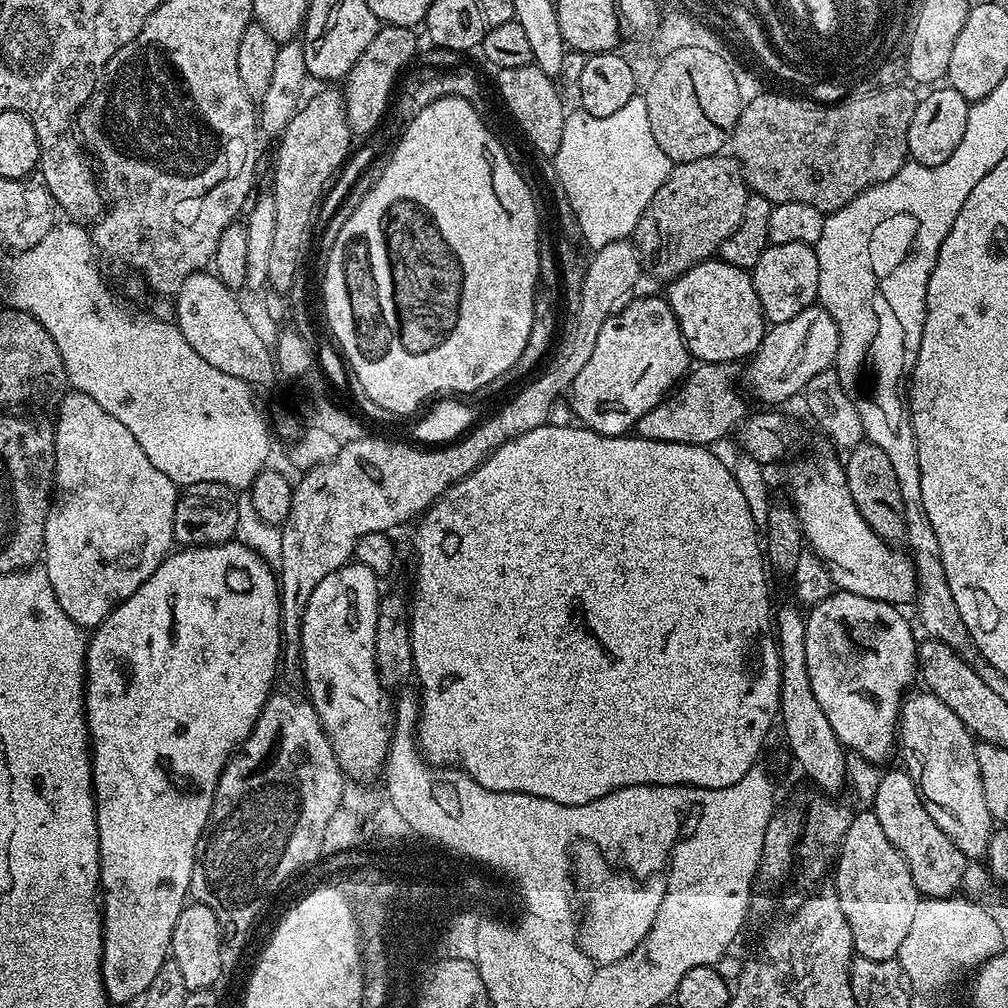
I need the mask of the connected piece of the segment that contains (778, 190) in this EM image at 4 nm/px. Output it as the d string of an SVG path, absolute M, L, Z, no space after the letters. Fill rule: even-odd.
M764 92L741 107L730 148L740 161L749 189L757 196L765 196L773 206L782 202L806 202L822 213L836 212L865 192L871 184L881 184L898 174L898 170L909 159L910 118L914 118L916 106L902 104L892 110L888 104L886 110L880 108L880 116L864 116L864 110L838 114L800 114L800 98Z

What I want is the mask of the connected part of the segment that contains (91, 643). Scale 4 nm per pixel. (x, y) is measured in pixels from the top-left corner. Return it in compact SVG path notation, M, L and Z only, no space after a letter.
M239 542L207 544L201 548L173 551L150 574L150 578L130 598L126 598L96 625L87 637L88 652L84 656L84 716L88 720L88 739L92 753L92 793L96 796L96 821L100 847L100 890L102 893L102 923L104 926L104 961L100 969L104 992L113 1005L139 1001L150 982L157 977L159 967L169 959L174 934L174 922L184 908L192 887L192 871L209 825L212 799L228 759L252 732L262 706L274 691L272 679L278 676L278 661L282 656L282 621L280 618L280 585L273 565L252 548Z

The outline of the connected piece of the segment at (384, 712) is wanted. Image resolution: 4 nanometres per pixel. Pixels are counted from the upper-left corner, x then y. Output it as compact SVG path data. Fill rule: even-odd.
M349 562L344 567L334 570L334 574L326 574L326 578L322 578L322 582L318 582L318 586L314 586L314 594L310 594L310 602L306 602L306 610L302 614L302 650L300 657L304 660L304 683L306 685L307 699L312 701L314 710L318 714L318 718L324 727L324 733L328 735L330 746L334 750L334 754L340 763L340 769L349 777L361 777L364 772L379 773L384 768L384 761L380 756L388 750L388 745L392 742L392 725L394 723L394 704L388 700L389 689L385 687L383 681L380 680L379 670L376 668L375 662L375 630L378 627L379 604L382 597L382 589L376 585L378 580L377 573L371 572L364 564Z

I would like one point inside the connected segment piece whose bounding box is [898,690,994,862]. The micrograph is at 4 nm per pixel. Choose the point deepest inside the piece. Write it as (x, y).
(940, 755)

